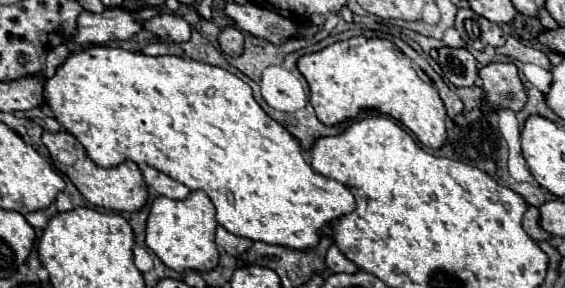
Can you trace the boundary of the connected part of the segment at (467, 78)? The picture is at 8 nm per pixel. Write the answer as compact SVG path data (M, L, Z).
M442 46L438 50L438 66L442 68L442 76L452 82L454 86L474 86L474 80L478 78L478 62L466 48L450 48Z

